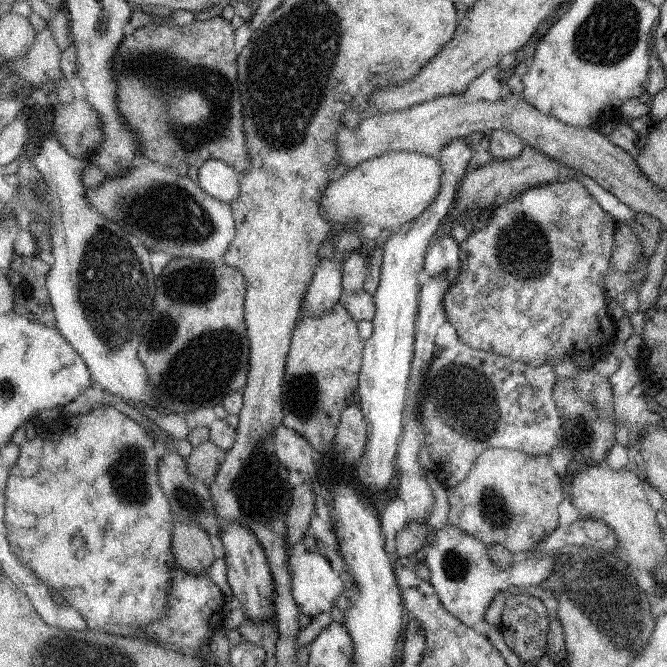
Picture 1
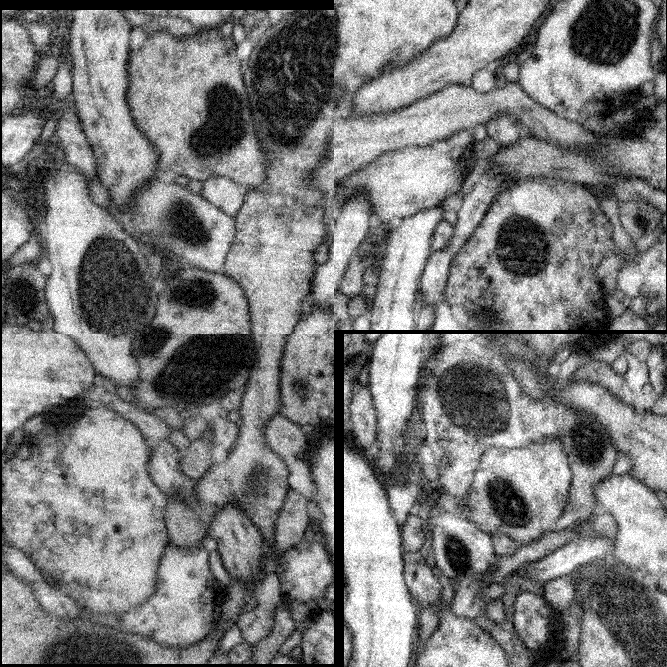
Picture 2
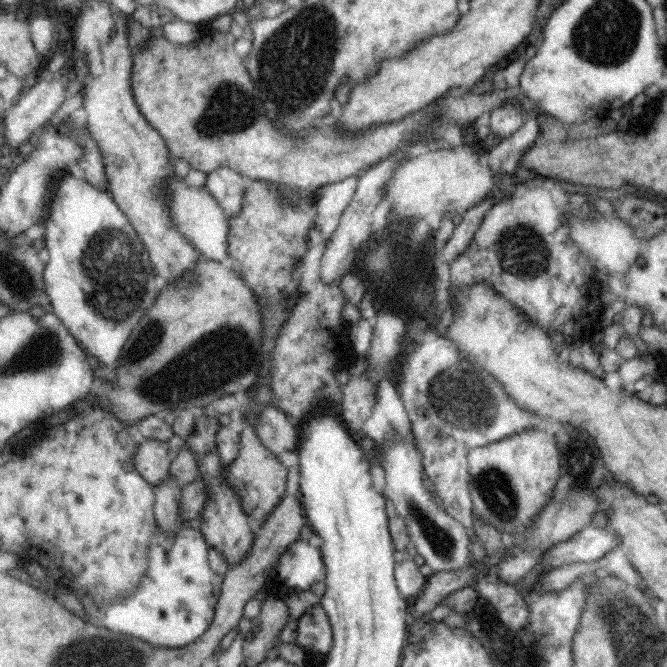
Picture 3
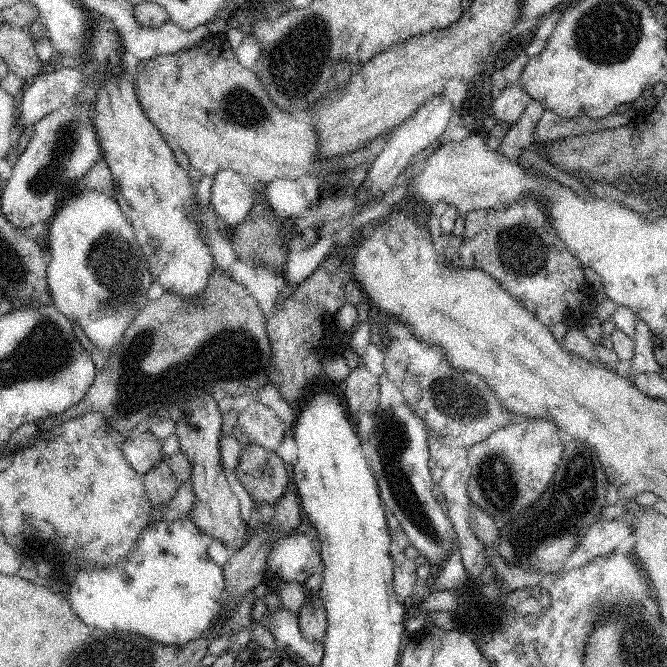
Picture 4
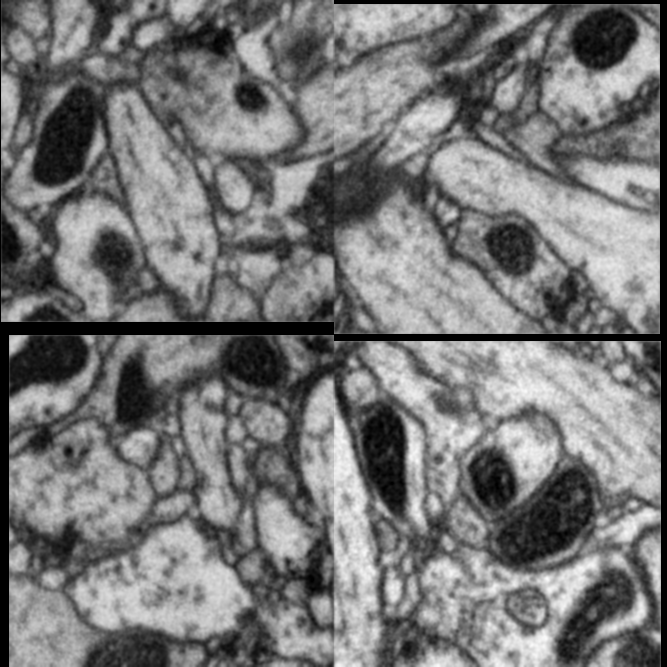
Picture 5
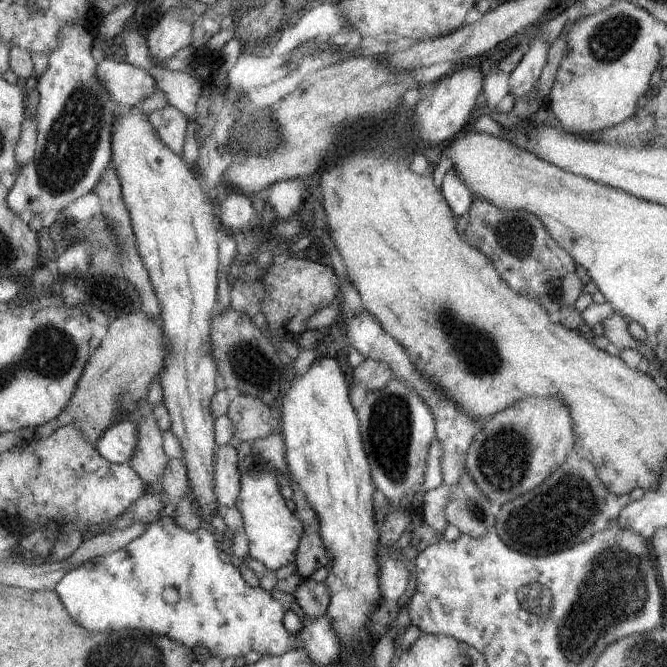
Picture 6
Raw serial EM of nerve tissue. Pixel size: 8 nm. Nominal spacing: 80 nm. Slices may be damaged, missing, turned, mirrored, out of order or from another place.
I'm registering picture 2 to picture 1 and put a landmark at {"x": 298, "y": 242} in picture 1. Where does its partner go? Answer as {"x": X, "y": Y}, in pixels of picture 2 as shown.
{"x": 299, "y": 252}

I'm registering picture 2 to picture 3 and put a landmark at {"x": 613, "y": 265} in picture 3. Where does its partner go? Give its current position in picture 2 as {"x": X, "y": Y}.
{"x": 611, "y": 261}

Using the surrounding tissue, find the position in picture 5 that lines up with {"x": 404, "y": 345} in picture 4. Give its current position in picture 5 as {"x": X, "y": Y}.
{"x": 397, "y": 352}

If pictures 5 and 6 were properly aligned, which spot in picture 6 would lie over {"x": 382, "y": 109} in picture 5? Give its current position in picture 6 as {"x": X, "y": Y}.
{"x": 390, "y": 106}

